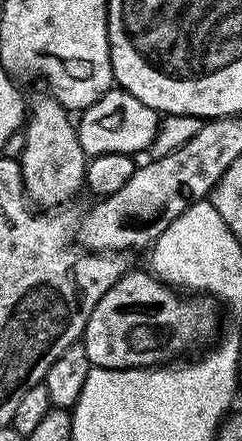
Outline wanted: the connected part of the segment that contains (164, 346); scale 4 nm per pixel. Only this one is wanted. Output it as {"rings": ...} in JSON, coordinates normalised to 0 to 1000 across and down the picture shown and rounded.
{"rings":[[[616,615],[603,617],[525,617],[488,633],[479,649],[463,649],[463,658],[430,667],[430,676],[413,676],[413,685],[397,685],[331,773],[355,787],[384,832],[649,834],[731,819],[748,798],[785,798],[831,780],[864,782],[888,769],[880,762],[901,744],[905,692],[884,673],[847,667],[740,667],[707,646],[657,635]]]}

